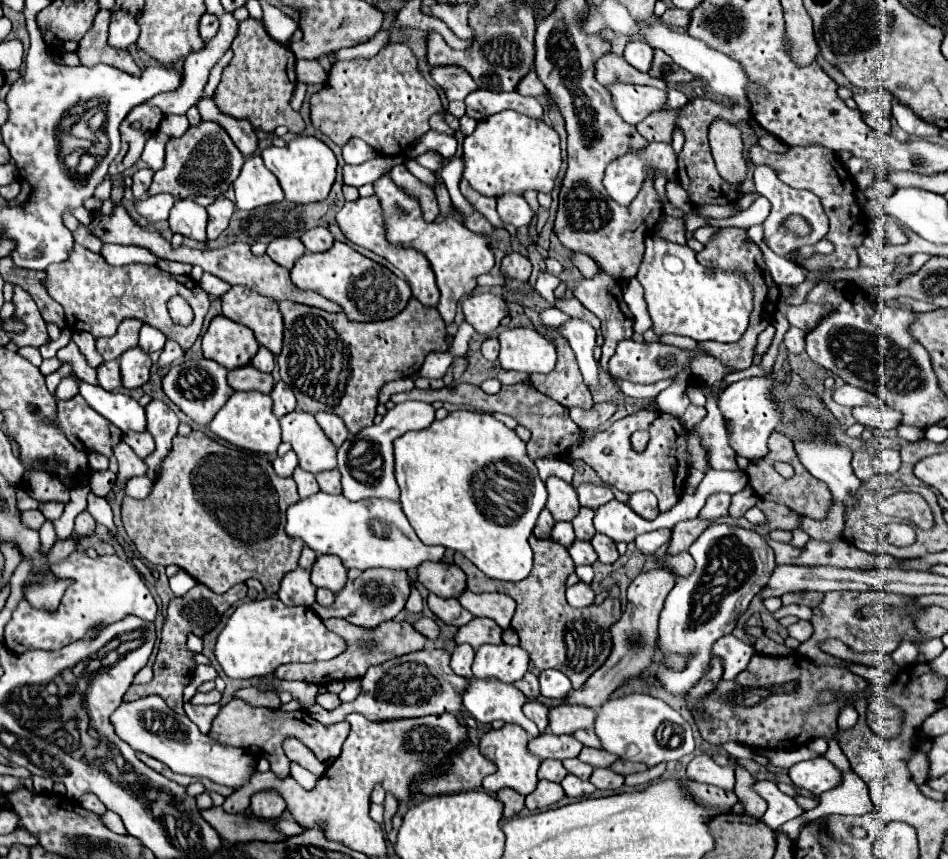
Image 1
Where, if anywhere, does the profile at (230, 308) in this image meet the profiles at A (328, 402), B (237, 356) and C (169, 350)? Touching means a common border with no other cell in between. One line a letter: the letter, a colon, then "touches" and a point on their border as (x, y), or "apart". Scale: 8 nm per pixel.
A: touches (282, 329)
B: touches (243, 325)
C: apart

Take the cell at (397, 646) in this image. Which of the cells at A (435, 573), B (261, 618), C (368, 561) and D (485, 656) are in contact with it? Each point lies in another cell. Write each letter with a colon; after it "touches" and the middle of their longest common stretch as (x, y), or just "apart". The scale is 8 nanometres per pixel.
A: apart
B: touches (319, 660)
C: apart
D: apart

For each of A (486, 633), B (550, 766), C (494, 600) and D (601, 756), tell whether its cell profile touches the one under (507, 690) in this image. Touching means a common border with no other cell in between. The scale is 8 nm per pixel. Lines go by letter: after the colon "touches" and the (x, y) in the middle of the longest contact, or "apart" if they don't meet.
A: apart
B: apart
C: apart
D: apart

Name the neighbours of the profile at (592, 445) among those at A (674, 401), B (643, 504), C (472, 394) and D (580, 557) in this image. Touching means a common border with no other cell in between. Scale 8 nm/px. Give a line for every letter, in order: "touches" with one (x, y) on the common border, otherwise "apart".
A: touches (665, 413)
B: touches (653, 493)
C: touches (576, 447)
D: apart

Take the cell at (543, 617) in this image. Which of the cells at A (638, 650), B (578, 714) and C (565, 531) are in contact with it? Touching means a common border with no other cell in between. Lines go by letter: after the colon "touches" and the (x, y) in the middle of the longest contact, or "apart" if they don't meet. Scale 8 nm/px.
A: touches (605, 658)
B: apart
C: touches (558, 543)

